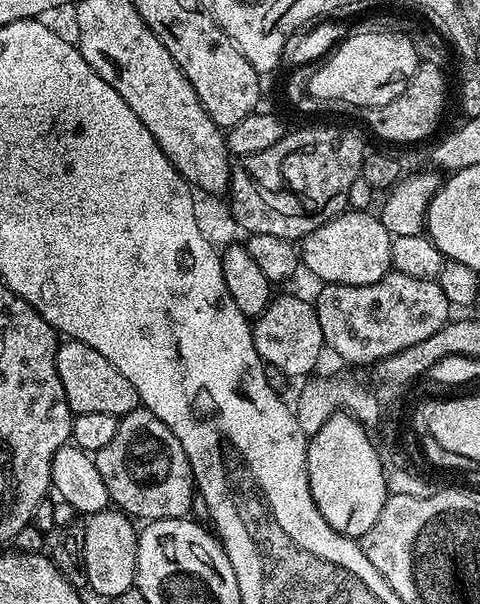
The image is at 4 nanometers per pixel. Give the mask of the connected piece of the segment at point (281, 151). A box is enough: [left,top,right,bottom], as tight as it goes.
[246,125,366,216]

